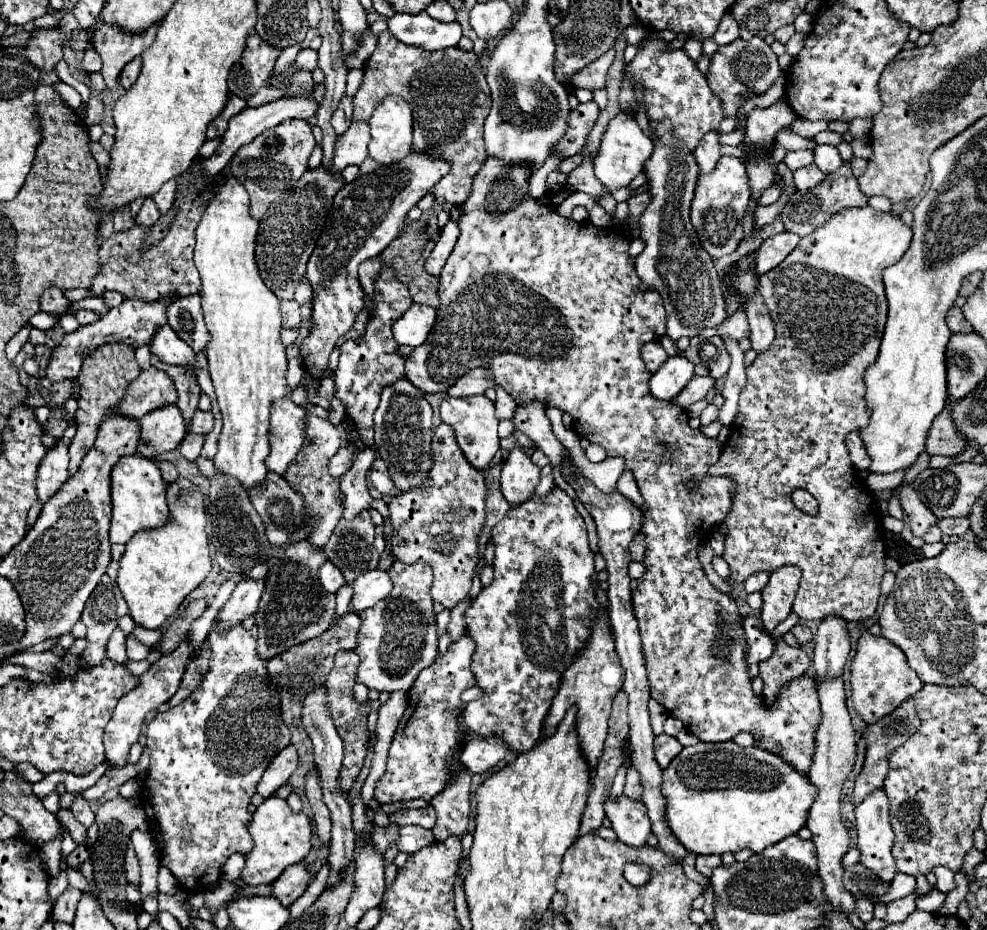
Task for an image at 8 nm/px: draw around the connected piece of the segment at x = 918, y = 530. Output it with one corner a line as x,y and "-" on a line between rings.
912,486
900,488
900,502
908,516
908,524
914,536
924,536
928,528
932,528
938,522
938,518
924,506
924,502
918,498

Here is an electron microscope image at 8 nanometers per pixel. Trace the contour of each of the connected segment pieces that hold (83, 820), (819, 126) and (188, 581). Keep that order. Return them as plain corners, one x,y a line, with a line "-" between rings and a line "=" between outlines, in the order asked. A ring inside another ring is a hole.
76,796
76,800
72,802
72,814
74,814
76,820
78,820
80,824
84,824
86,828
94,822
94,812
92,812
90,804
88,804
82,796
=
804,118
796,119
788,127
788,130
792,130
804,138
812,138
821,131
828,129
828,123
825,121
809,121
=
180,478
180,482
168,486
166,500
170,506
170,520
156,530
138,532
126,544
116,576
130,616
138,626
148,630
158,630
164,620
178,610
184,598
210,574
206,512
198,486
186,478

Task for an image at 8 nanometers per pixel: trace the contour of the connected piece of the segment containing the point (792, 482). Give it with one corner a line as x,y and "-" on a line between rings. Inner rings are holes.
870,206
864,208
852,208
852,210
840,210
840,214
832,214
832,218
816,228
812,234
804,236
800,240
800,244
792,250
792,254
788,254
788,258
778,264
774,270
766,272
760,276
760,292
764,296
764,302
770,310
772,322
776,326
776,338
772,342
772,346
760,354
752,366
746,368
748,380
746,386
740,394
740,408
736,414
734,424
730,426
730,438
722,448
722,456
720,460
708,470
710,476
730,476
736,482
736,490
732,494
732,510
726,518
726,526
728,526
728,536
724,542
724,560
728,562
732,576
730,580
734,582
744,582
750,574
758,572
758,570
766,570
766,572
774,572
780,566
786,564
794,564
802,570
802,582
800,582
795,600
792,606
792,612
798,614
798,618
802,620
820,620
826,618
828,614
836,614
842,616
844,620
852,622
852,620
866,620
876,612
878,606
878,598
880,598
880,582
882,576
886,572
884,568
884,558
886,558
884,542
882,542
882,516
880,510
876,508
874,496
870,494
868,486
856,476
854,464
848,456
846,444
844,444
844,436
852,430
862,430
868,426
870,422
870,412
864,400
864,370
874,364
876,356
878,356
878,348
880,348
880,340
882,340
882,332
884,332
884,324
886,324
886,314
888,314
888,306
886,306
886,294
884,294
884,282
882,282
882,272
884,268
888,268
890,264
894,264
896,260
900,260
904,256
904,252
908,250
912,240
912,228
906,226
898,216
890,214
890,212
876,212
-
794,490
808,490
810,494
814,494
814,498
818,500
818,516
808,516
804,512
800,512
794,504
792,504
792,492

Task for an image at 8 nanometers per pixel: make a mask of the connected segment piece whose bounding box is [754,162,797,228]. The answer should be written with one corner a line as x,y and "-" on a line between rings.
784,162
778,165
778,172
784,178
784,186
786,190
781,194
779,199
766,207
757,207
754,213
755,227
762,228
764,225
771,223
778,215
782,213
782,210
786,207
786,204
790,202
791,196
797,191
793,181
792,172
788,170
788,167

